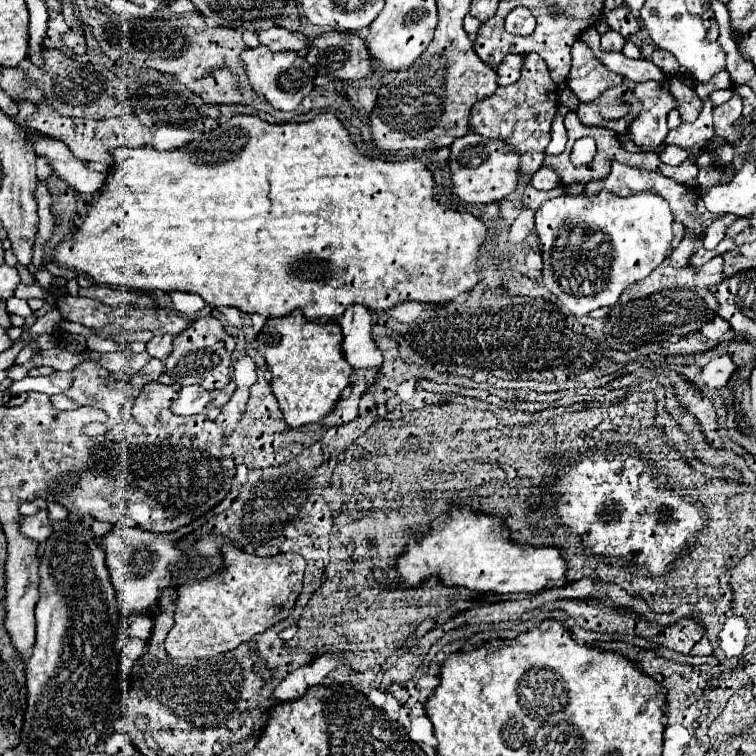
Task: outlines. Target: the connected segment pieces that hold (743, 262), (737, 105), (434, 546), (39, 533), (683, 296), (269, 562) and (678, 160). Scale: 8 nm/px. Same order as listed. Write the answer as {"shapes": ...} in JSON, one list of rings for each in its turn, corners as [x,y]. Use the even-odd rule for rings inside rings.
{"shapes":[[[[731,251],[725,252],[722,257],[724,259],[724,275],[726,277],[730,277],[730,275],[734,275],[738,271],[749,269],[749,260],[736,251],[732,253]]],[[[734,93],[732,99],[720,107],[714,109],[714,129],[716,135],[724,137],[728,145],[738,147],[742,141],[742,133],[734,129],[736,121],[742,117],[742,99]]],[[[460,507],[448,517],[436,519],[426,537],[412,539],[396,569],[404,587],[418,587],[426,577],[440,575],[446,585],[460,585],[502,597],[534,595],[542,591],[548,581],[564,577],[566,561],[556,547],[522,547],[512,543],[500,517]]],[[[40,509],[34,517],[20,519],[20,531],[22,531],[22,535],[26,535],[38,543],[44,543],[52,535],[52,521],[48,519],[48,513],[44,509]]],[[[712,257],[706,265],[700,267],[682,267],[676,269],[670,261],[664,261],[648,277],[630,285],[620,301],[612,307],[604,333],[612,349],[632,351],[646,343],[660,343],[670,335],[688,335],[698,331],[702,325],[716,317],[718,301],[710,293],[710,285],[720,283],[722,275],[722,257]]],[[[224,543],[220,553],[222,569],[216,575],[200,581],[186,581],[176,589],[174,627],[166,637],[168,657],[202,659],[232,651],[240,643],[284,621],[294,611],[306,567],[300,555],[278,553],[272,557],[258,557],[230,543]]],[[[668,145],[662,153],[660,153],[660,159],[668,165],[682,165],[686,159],[688,159],[688,151],[686,149],[680,149],[680,147],[672,147]]]]}

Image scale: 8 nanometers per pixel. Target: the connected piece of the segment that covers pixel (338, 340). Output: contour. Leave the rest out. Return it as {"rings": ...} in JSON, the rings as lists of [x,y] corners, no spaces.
{"rings":[[[296,309],[296,313],[286,317],[268,319],[256,341],[258,353],[266,359],[272,373],[272,391],[290,427],[316,423],[334,409],[352,373],[352,367],[342,355],[342,329],[336,321],[324,325],[308,321]]]}

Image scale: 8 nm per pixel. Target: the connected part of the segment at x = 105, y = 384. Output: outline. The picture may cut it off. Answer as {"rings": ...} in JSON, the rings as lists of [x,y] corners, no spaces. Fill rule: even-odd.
{"rings":[[[152,359],[144,369],[138,371],[138,375],[134,379],[130,379],[128,383],[116,383],[114,379],[110,379],[108,371],[104,367],[100,367],[98,363],[80,363],[76,369],[74,369],[74,385],[72,389],[66,391],[66,395],[70,399],[74,399],[78,405],[88,405],[88,407],[96,407],[96,409],[102,409],[106,411],[108,415],[108,421],[106,423],[90,423],[86,429],[86,435],[102,435],[106,433],[108,429],[112,429],[114,425],[118,425],[120,421],[128,421],[132,417],[132,407],[134,407],[134,399],[138,397],[140,389],[158,379],[162,373],[162,361],[160,359]]]}

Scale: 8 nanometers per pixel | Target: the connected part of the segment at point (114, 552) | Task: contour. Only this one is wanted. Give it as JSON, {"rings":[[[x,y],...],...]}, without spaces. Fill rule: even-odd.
{"rings":[[[112,527],[104,537],[106,567],[112,577],[112,585],[118,591],[118,603],[124,611],[148,613],[160,599],[162,589],[170,583],[170,565],[186,561],[176,541],[168,533],[150,533],[140,527]]]}

